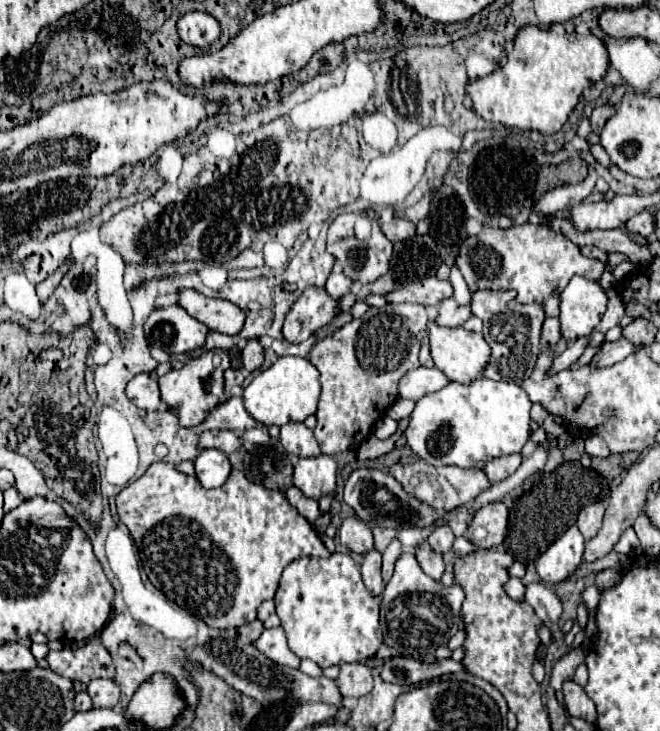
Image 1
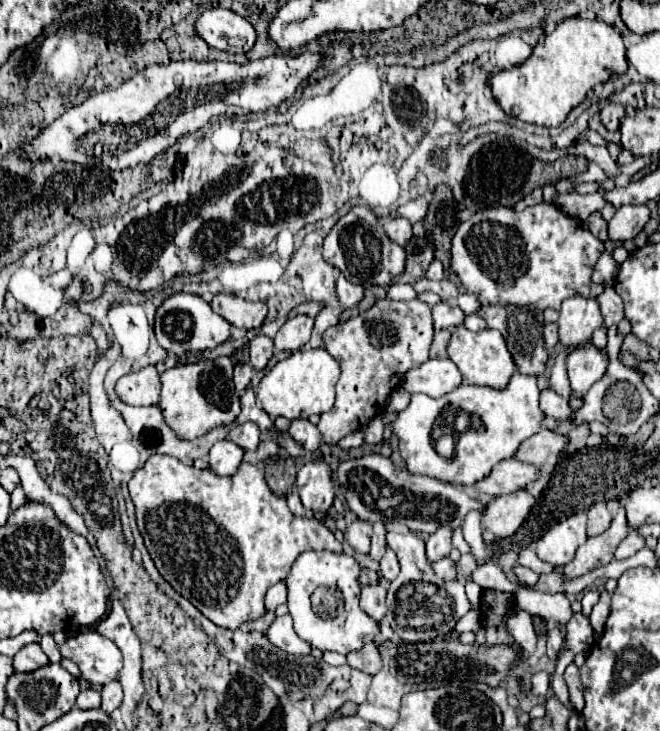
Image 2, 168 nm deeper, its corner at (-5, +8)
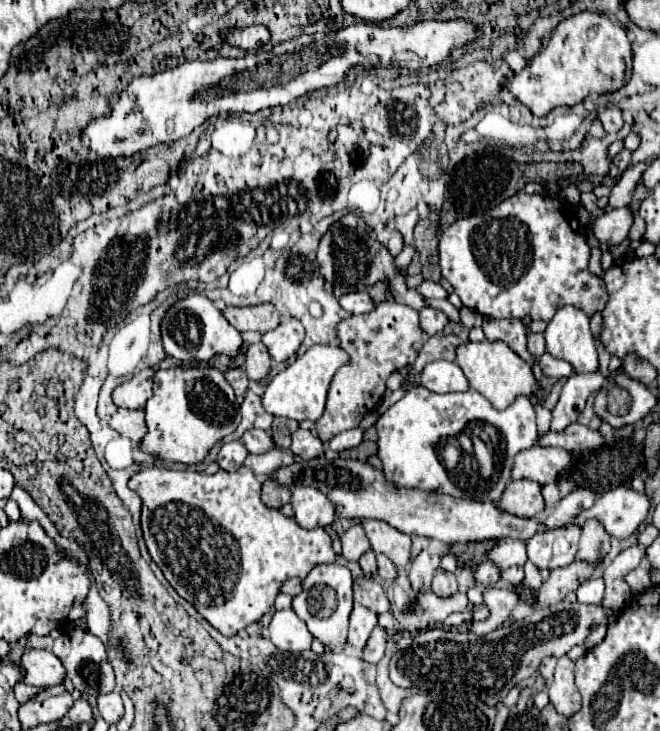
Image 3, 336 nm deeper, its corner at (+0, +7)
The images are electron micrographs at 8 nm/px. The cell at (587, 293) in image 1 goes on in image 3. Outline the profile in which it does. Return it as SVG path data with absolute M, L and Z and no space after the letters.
M571 305L561 307L545 329L547 351L571 363L575 373L593 373L599 369L595 339L589 329L589 317Z

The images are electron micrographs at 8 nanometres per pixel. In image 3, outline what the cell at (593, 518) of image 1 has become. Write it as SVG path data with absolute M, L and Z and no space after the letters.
M587 521L587 525L581 529L577 559L599 567L603 557L609 553L609 539L609 533L603 529L603 525L599 525L599 521Z

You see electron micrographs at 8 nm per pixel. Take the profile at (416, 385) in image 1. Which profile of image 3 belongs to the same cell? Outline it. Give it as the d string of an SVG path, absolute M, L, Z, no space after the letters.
M433 361L421 371L419 383L435 393L451 393L451 391L469 389L467 377L463 375L461 367L453 361Z

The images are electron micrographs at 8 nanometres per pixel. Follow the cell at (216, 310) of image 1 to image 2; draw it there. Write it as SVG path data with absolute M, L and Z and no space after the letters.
M216 294L210 302L210 308L220 314L224 320L228 320L232 326L238 328L258 328L264 322L266 316L266 304L264 302L250 302L242 300L234 294Z

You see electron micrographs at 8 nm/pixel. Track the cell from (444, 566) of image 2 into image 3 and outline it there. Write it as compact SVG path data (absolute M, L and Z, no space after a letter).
M437 569L433 583L431 583L431 591L439 597L451 597L457 593L457 579L453 573L447 573L443 569Z

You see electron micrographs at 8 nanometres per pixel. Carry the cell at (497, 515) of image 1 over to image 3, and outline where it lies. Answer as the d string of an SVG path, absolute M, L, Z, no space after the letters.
M529 479L511 481L499 501L499 507L507 513L515 513L517 517L535 517L545 509L541 487L543 485Z

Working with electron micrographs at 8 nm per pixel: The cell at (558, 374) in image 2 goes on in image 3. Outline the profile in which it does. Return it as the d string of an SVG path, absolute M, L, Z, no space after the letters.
M600 371L588 374L574 374L563 385L559 403L555 405L553 419L551 419L551 431L563 431L567 425L575 423L579 413L585 407L585 401L591 391L599 389L605 384L605 377Z

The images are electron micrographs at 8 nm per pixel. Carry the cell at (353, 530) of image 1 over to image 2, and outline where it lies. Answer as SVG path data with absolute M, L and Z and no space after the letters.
M360 518L354 520L344 532L344 538L348 540L348 544L360 554L370 552L370 536L372 536L372 524Z

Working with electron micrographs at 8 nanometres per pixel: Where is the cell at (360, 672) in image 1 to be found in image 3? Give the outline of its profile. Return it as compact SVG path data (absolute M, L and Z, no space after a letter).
M377 625L377 627L373 629L373 633L371 633L371 637L369 637L365 649L363 649L363 661L367 661L367 663L379 663L381 657L383 657L383 653L385 653L387 639L389 639L387 631Z

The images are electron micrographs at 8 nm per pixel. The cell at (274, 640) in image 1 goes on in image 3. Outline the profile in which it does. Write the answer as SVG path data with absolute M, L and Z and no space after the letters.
M283 609L273 615L269 623L269 635L275 647L289 653L307 651L313 641L313 635L309 633L307 625L303 623L303 619L297 617L293 609Z

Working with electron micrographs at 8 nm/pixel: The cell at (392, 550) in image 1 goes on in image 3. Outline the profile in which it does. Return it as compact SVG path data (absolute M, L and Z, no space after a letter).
M377 555L377 565L379 565L379 577L381 579L395 579L397 577L397 567L393 565L393 561L389 559L389 557L385 557L385 555Z

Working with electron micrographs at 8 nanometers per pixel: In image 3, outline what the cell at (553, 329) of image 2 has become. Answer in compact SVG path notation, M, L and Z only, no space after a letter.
M529 333L527 337L527 349L529 353L537 359L545 353L545 341L543 341L543 335L541 333Z

